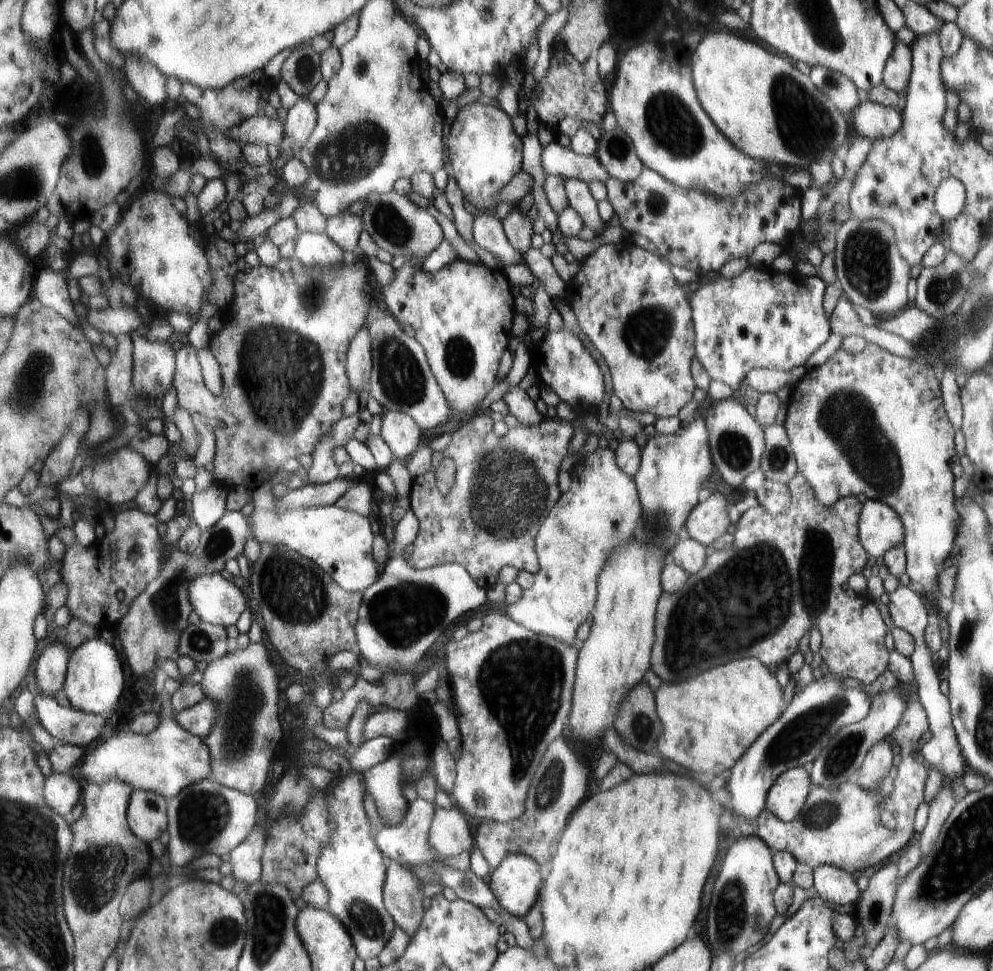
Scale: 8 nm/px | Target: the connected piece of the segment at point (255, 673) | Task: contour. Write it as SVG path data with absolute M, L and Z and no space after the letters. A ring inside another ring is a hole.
M263 641L250 643L246 648L233 649L226 656L209 663L204 673L202 685L206 688L208 696L217 702L218 707L216 726L206 742L209 743L213 754L213 778L224 786L242 790L243 793L258 794L266 784L270 762L284 736L278 722L278 678L276 670L268 660L268 652Z

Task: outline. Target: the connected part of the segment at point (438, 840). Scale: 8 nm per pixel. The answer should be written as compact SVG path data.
M455 805L448 809L436 806L428 835L429 845L445 857L472 850L474 840L468 826Z

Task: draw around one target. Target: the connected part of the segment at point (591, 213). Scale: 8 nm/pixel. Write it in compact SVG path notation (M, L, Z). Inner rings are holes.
M565 179L565 189L569 206L580 215L584 227L599 233L604 228L604 224L598 212L597 200L592 196L588 184L578 179Z

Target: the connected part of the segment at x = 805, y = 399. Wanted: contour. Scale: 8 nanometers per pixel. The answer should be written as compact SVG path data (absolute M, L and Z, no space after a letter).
M868 344L859 353L845 352L840 348L819 367L808 369L807 373L794 386L791 402L786 410L785 430L788 432L789 442L792 444L793 454L796 456L797 471L805 476L809 486L816 492L817 499L825 506L831 506L845 497L856 496L871 500L881 501L893 508L899 514L905 528L906 538L904 548L907 556L907 573L911 585L922 599L929 599L932 603L938 603L941 596L939 592L939 575L946 556L950 556L954 548L954 540L960 526L960 516L954 508L954 490L952 484L954 476L950 470L950 458L954 458L957 450L954 450L954 430L946 418L942 396L940 396L940 384L934 376L934 369L922 360L912 360L892 354L875 344Z

